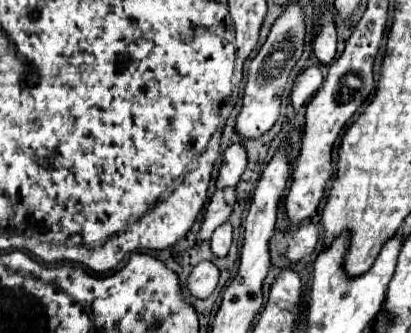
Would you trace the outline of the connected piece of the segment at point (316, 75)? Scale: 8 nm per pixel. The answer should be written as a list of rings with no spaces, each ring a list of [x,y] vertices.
[[[314,67],[304,69],[296,81],[294,81],[294,89],[292,89],[292,103],[294,109],[300,109],[304,103],[310,101],[310,97],[316,93],[316,89],[322,85],[322,73],[314,71]]]

